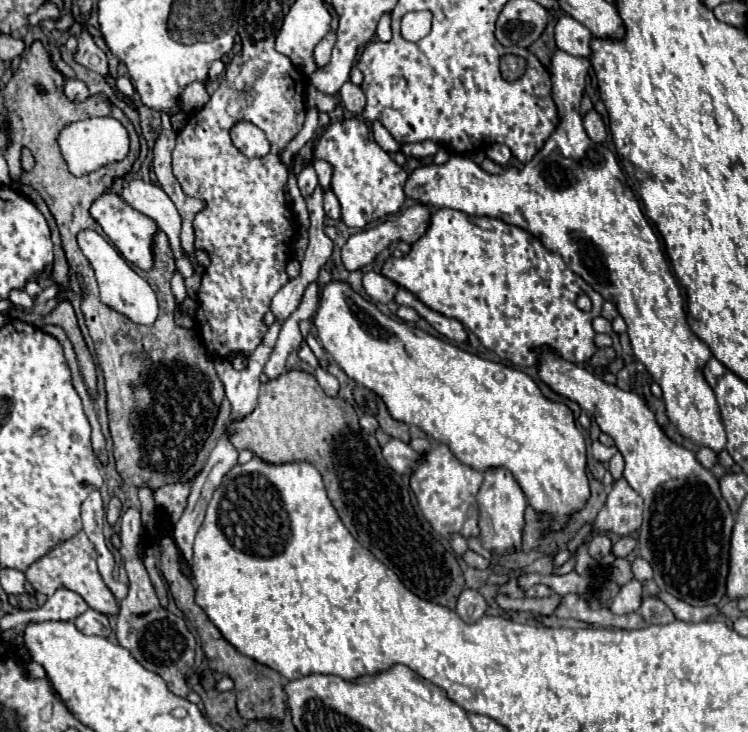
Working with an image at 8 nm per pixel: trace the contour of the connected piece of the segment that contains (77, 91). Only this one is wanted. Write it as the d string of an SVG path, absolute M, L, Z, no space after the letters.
M72 78L72 80L66 80L64 94L70 102L84 102L88 98L88 88L80 80Z

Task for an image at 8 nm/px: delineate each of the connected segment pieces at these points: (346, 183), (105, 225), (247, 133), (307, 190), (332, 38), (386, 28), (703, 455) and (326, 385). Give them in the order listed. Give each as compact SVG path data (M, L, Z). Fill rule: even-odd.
M346 118L332 122L324 130L322 140L316 142L312 154L314 160L326 160L332 166L332 190L342 206L342 222L346 226L364 228L402 208L406 200L402 186L408 174L374 138L370 138L370 130L362 120Z
M108 192L108 194L102 194L100 198L96 198L92 202L92 208L90 208L90 216L102 226L104 234L110 236L110 242L118 248L118 252L134 266L138 266L140 270L150 270L154 266L154 252L152 252L152 246L154 246L154 236L158 232L158 224L156 220L152 220L150 216L144 216L142 212L134 210L130 204L126 204L122 200L120 194L114 194L114 192Z
M245 121L239 122L232 127L230 136L236 148L248 158L262 158L270 152L268 138L254 124L248 124Z
M310 164L310 166L306 166L306 168L298 174L298 188L300 188L302 196L308 198L308 196L314 192L316 186L318 186L318 178L316 178L316 172L314 172L314 168L312 168L312 164Z
M328 32L328 34L320 40L320 44L318 44L316 50L314 50L314 58L316 58L316 64L318 64L318 66L324 66L324 64L330 60L330 52L332 52L334 44L336 44L336 32Z
M386 12L382 18L380 18L380 22L378 22L378 28L376 28L376 36L380 38L380 40L390 40L390 14Z
M700 448L696 458L700 460L700 464L704 464L704 468L712 468L718 462L718 454L712 448Z
M316 366L316 380L318 380L318 384L322 386L322 390L328 394L328 396L336 396L336 392L338 392L338 380L332 376L332 374L328 374L324 368L320 368L320 366Z

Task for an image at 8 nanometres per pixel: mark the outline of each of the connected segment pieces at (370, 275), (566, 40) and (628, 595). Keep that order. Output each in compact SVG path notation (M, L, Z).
M374 270L364 274L364 288L374 302L382 302L382 304L388 304L396 296L396 290L398 290L398 286L392 280L388 280L386 276Z
M560 16L556 24L556 46L572 56L588 58L592 54L590 50L592 34L590 30L574 20L572 16Z
M633 578L620 588L610 606L610 610L618 615L630 614L630 612L636 612L640 608L642 600L642 585Z

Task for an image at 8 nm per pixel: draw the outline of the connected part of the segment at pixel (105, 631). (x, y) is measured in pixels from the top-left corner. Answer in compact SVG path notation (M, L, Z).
M88 608L82 616L76 618L76 626L80 632L84 634L96 634L96 636L108 636L110 634L110 624L108 624L108 616Z

